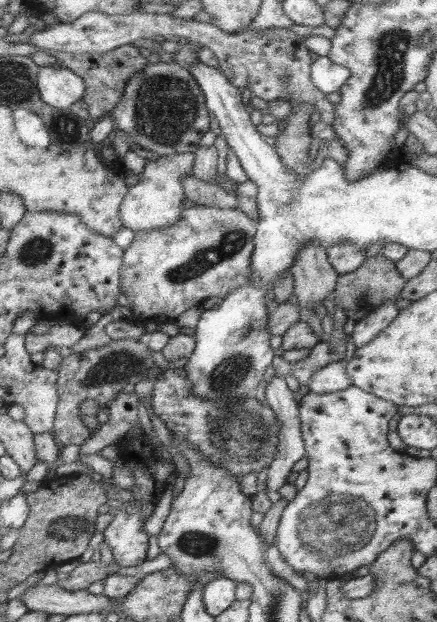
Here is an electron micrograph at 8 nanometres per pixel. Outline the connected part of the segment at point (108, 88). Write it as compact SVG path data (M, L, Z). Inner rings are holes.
M124 45L109 52L99 54L98 52L68 53L49 52L51 56L58 58L66 69L74 72L84 81L85 92L81 98L88 105L90 120L94 123L100 118L109 115L116 103L124 97L126 82L134 74L135 69L130 68L128 62L128 50L134 50L134 46Z

